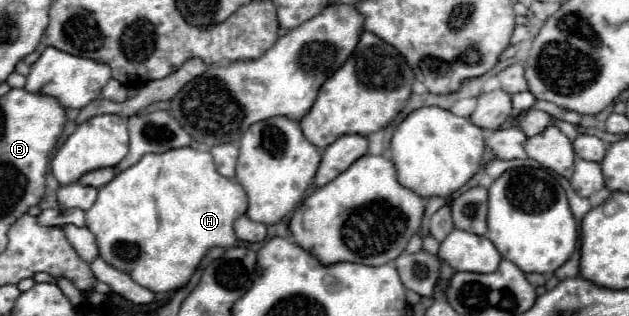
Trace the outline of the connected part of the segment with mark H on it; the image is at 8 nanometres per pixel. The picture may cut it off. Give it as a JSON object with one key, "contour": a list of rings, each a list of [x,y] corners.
{"contour":[[[176,148],[176,150],[166,150],[162,154],[146,154],[138,164],[126,168],[124,172],[120,172],[112,182],[108,182],[106,186],[102,186],[98,190],[98,200],[94,202],[94,206],[86,212],[86,226],[88,230],[96,236],[96,244],[98,244],[98,250],[100,250],[100,256],[114,268],[130,274],[134,278],[134,282],[138,282],[140,286],[152,290],[152,292],[172,292],[172,290],[178,290],[182,288],[190,276],[194,274],[196,266],[200,264],[200,260],[206,256],[206,252],[210,248],[230,248],[236,244],[236,234],[234,234],[234,220],[238,220],[244,212],[246,212],[246,206],[248,206],[248,200],[246,200],[246,192],[242,190],[242,186],[230,178],[224,178],[216,172],[216,166],[214,166],[214,160],[212,160],[212,154],[206,152],[206,150],[194,150],[194,148]]]}

